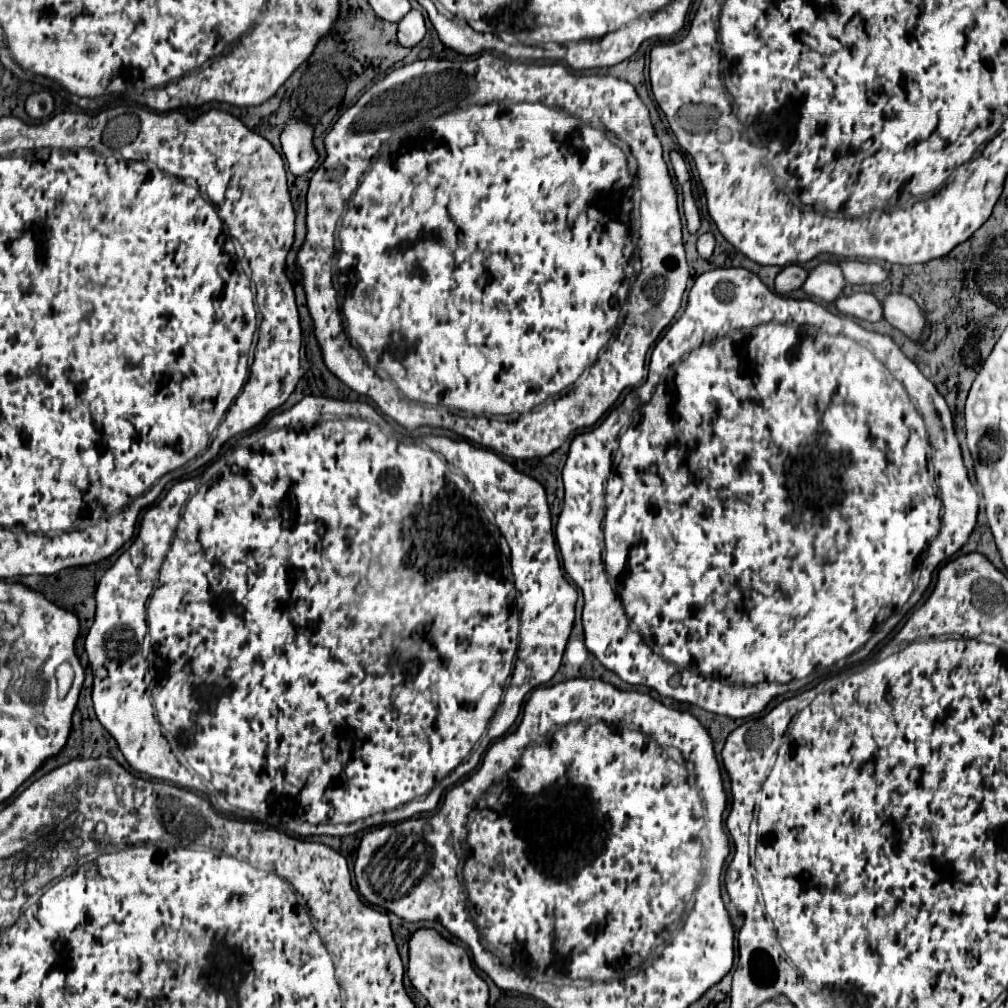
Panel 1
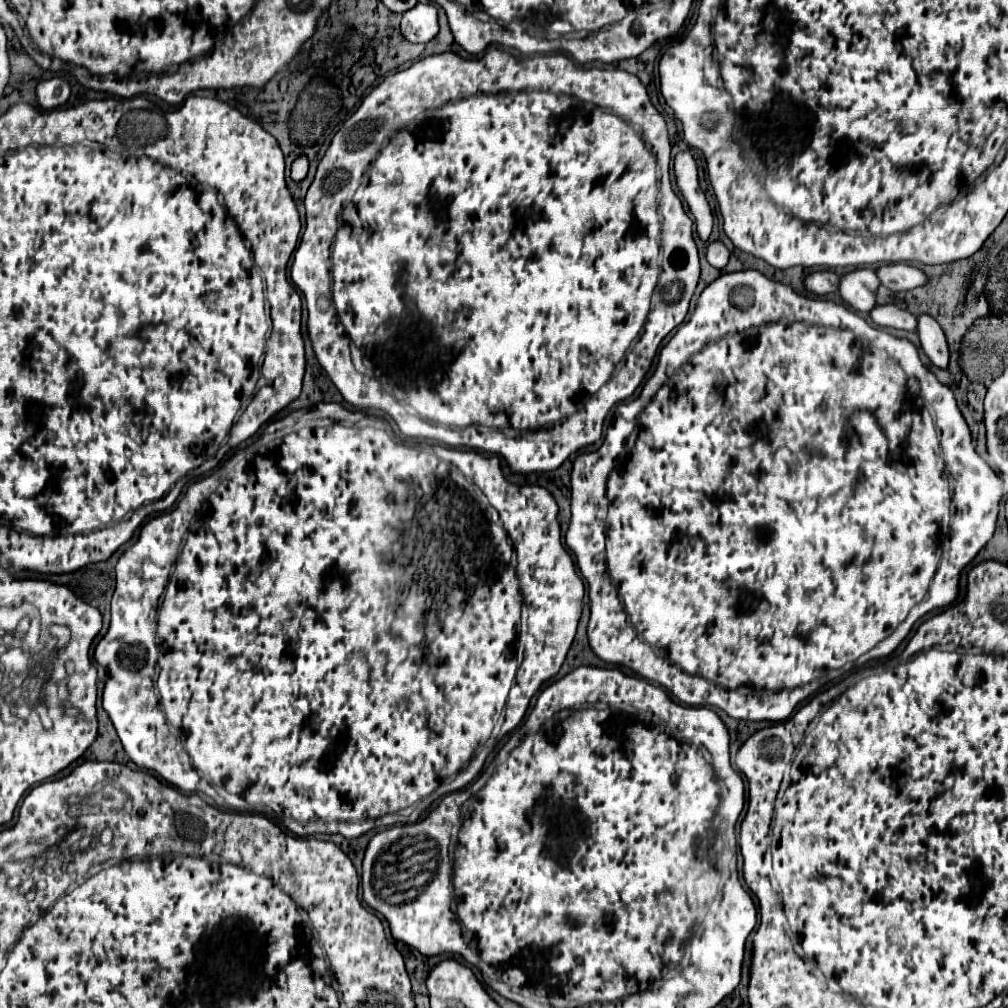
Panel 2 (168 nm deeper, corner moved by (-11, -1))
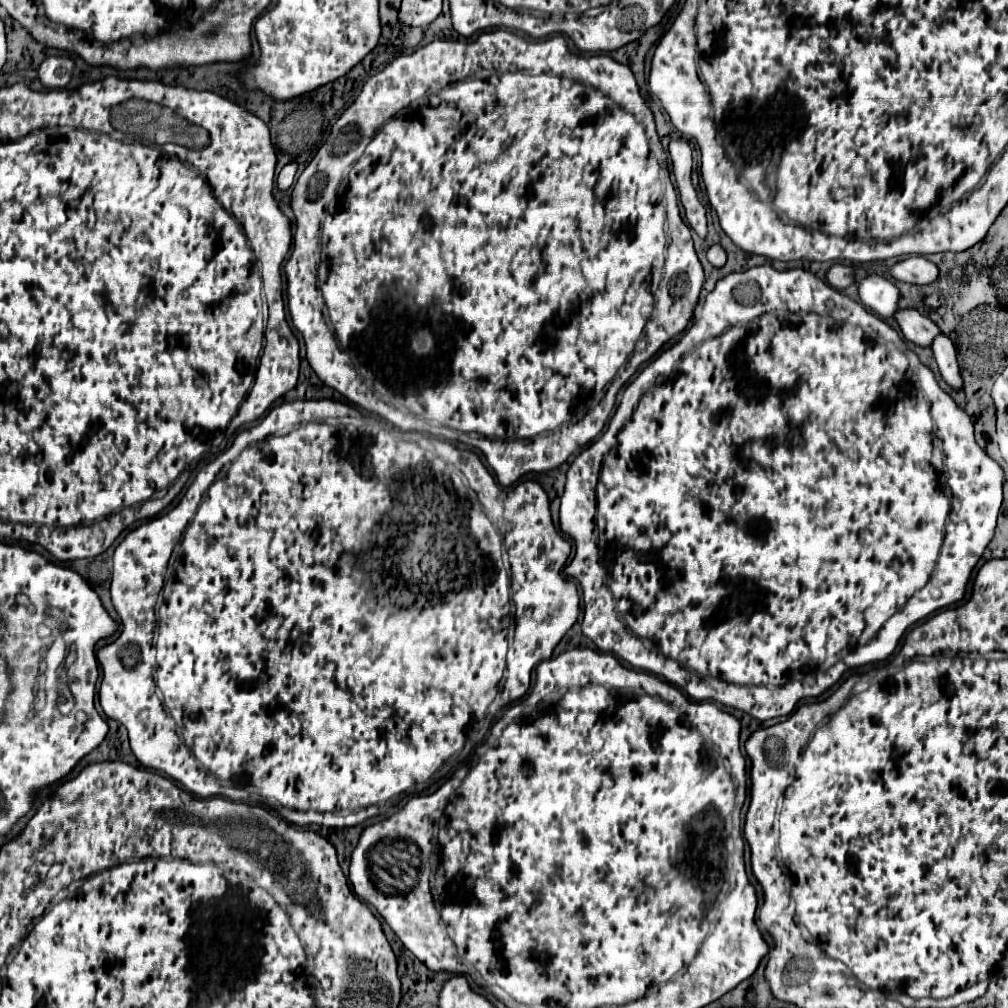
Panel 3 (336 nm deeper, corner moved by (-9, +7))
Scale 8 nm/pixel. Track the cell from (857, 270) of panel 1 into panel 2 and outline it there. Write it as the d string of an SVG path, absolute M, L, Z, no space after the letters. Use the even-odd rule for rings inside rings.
M892 263L892 265L878 269L876 273L878 273L880 281L894 293L922 287L928 281L928 277L922 269L906 265L906 263Z

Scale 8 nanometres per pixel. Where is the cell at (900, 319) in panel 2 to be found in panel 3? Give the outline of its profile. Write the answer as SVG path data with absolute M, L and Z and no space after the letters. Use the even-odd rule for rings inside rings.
M898 309L894 319L898 321L904 337L916 345L930 345L934 335L940 333L938 325L932 319L920 315L916 309Z

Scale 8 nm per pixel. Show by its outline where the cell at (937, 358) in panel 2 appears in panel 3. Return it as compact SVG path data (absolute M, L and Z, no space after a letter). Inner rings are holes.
M940 333L934 337L932 341L932 351L936 357L936 363L940 367L940 373L944 377L946 383L950 383L952 387L960 389L962 387L962 377L960 377L960 369L958 369L958 361L956 361L956 347L950 341L948 335Z

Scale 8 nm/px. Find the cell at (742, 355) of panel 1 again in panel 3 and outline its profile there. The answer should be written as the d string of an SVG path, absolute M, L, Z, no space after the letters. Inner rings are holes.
M760 265L760 267L752 267L752 269L748 269L748 271L730 273L730 275L726 275L724 279L720 279L720 281L716 283L716 287L706 295L706 301L704 301L700 313L696 313L696 315L692 317L692 321L690 321L686 333L680 337L680 341L676 341L676 345L672 345L670 349L662 351L660 357L656 357L656 359L654 359L654 361L652 361L652 363L650 363L626 389L624 389L622 401L620 401L620 405L618 405L616 413L612 415L612 419L610 419L606 431L604 431L588 449L584 449L584 451L574 459L574 463L570 465L570 469L568 469L568 473L566 473L566 489L564 489L562 505L560 505L560 529L562 529L562 533L566 533L568 537L574 539L574 543L576 543L576 555L574 555L572 563L564 569L564 573L566 573L568 577L578 579L580 585L582 585L582 599L584 599L582 633L584 633L586 637L590 637L590 639L594 641L594 645L596 645L600 651L614 653L614 655L618 655L620 659L624 659L626 663L630 663L630 665L636 667L636 669L644 669L644 671L650 671L650 673L654 673L654 675L664 677L668 683L674 683L674 685L680 687L688 697L692 697L692 699L696 699L696 701L704 701L704 699L718 701L718 703L722 703L722 705L740 709L740 711L744 711L744 713L748 713L748 715L752 715L752 717L756 717L756 719L760 719L760 721L766 721L766 719L772 719L772 717L790 715L802 699L818 697L820 693L824 693L828 687L832 687L832 685L842 677L844 669L860 667L860 665L874 663L874 661L882 661L882 659L890 657L890 655L894 653L894 649L898 647L900 637L904 635L904 631L906 631L910 625L914 625L916 621L928 617L930 613L938 611L940 607L946 607L946 605L952 605L952 603L960 601L960 599L964 597L966 583L968 583L968 579L970 579L970 573L972 573L974 565L978 563L978 559L982 557L986 545L990 543L990 539L992 539L992 535L994 535L996 517L998 517L998 511L1000 511L1000 505L1002 505L1002 485L1004 485L1004 471L1002 471L1002 467L1000 467L994 459L990 459L990 457L978 447L978 443L974 441L974 425L972 425L970 415L968 415L964 409L960 409L960 407L954 403L954 399L938 385L934 373L932 373L926 365L922 365L918 356L904 345L903 338L895 329L888 327L886 322L882 319L878 319L874 313L866 311L860 303L848 299L844 293L836 291L834 287L830 287L828 283L820 281L818 277L814 277L812 273L808 273L808 271L804 271L804 269L776 271L776 269L772 269L770 265ZM828 301L830 301L832 305L826 305ZM796 321L800 323L798 329L796 329L796 333L792 333L792 335L782 335L782 333L780 333L780 335L778 335L778 331L788 329L788 327L784 327L782 323L796 323ZM900 349L902 349L906 355L904 355ZM906 357L908 357L910 377L908 377L908 369L906 369ZM640 377L658 377L658 381L656 381L646 393L644 393L644 391L634 391L632 385L646 385L646 381L640 379ZM922 391L924 391L926 397L922 397ZM642 393L644 393L644 395L642 395ZM640 395L642 395L642 397L640 397ZM638 399L640 399L640 401L638 401ZM926 399L928 399L930 405L926 405ZM636 403L638 403L638 409L634 409ZM632 411L634 411L634 417L630 417ZM932 417L934 417L934 419L932 419ZM629 419L630 421L628 421ZM624 421L626 421L626 425L622 427ZM936 427L938 427L938 429L936 429ZM620 429L622 429L622 433L620 433ZM616 435L618 435L618 443L616 443L616 447L614 447ZM938 435L940 435L942 439L940 439ZM612 447L614 447L614 449L612 449ZM610 449L612 449L612 451L610 451ZM608 451L610 451L610 453L608 453ZM606 453L608 453L608 455L606 455ZM604 455L606 455L606 461L602 463ZM600 467L602 467L602 473L600 473ZM946 471L948 471L948 475ZM947 479L948 485L950 485L950 489L952 489L952 495L948 485L946 485ZM597 483L598 489L596 489ZM596 493L598 493L598 513L596 513ZM880 503L882 503L882 505L880 505ZM595 515L598 530L594 521ZM598 531L600 531L600 549ZM690 541L692 541L692 547L688 545ZM940 545L942 545L942 549L940 549ZM602 547L604 547L604 549L602 549ZM938 549L940 549L940 557L938 557ZM599 551L602 551L600 555L602 555L602 561L604 561L606 579L604 579L604 573L602 573L602 565L599 563ZM690 551L692 551L692 553L690 553ZM690 555L692 555L692 561L690 561ZM936 557L938 557L938 563L936 563L936 569L934 569ZM932 569L934 569L934 573L932 573ZM930 573L932 573L932 575L930 575ZM928 579L930 579L930 581L928 581ZM926 581L928 581L928 583L926 583ZM862 585L864 585L864 587L862 587ZM868 585L870 585L870 587L868 587ZM922 585L926 585L926 587L922 589ZM608 587L610 587L610 589L608 589ZM864 589L866 589L866 591L864 591ZM918 589L920 589L920 591L918 591ZM610 591L612 591L614 595L612 595ZM916 591L918 591L918 593L916 593ZM862 593L866 593L868 597L864 597ZM910 595L914 595L914 597L910 597ZM908 597L910 597L910 601L906 601ZM614 603L616 603L616 611L618 611L618 613L614 613ZM904 603L906 603L906 605L904 605ZM902 605L904 605L904 607L902 607ZM900 609L902 609L902 611L900 611ZM896 611L900 611L900 613L896 613ZM894 613L896 613L896 617L892 617ZM888 617L892 617L892 619L888 621ZM884 623L886 623L886 625L884 625ZM880 627L882 627L882 629L880 629ZM878 629L880 629L880 631L878 631ZM804 635L806 635L806 637L804 637ZM874 635L876 635L876 637L874 637ZM872 637L874 637L874 639L872 639ZM870 639L872 639L872 641L870 641ZM868 641L870 641L870 643L868 643ZM864 643L868 643L868 645L864 645ZM790 653L792 653L792 655L790 655ZM842 657L844 657L844 659L842 659Z

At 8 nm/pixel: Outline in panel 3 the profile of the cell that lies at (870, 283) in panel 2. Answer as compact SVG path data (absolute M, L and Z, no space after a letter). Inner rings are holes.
M868 275L858 283L858 295L864 307L880 317L892 317L898 309L898 289L880 275Z

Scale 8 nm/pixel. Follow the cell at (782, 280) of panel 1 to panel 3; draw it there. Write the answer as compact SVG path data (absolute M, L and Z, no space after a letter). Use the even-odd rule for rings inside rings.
M832 265L826 273L826 279L834 289L842 291L854 281L854 271L852 267L846 267L846 265Z

